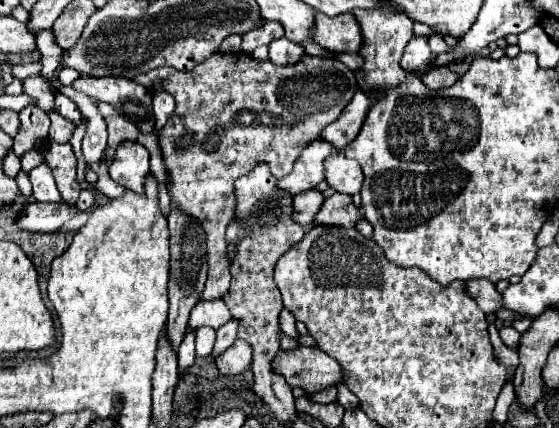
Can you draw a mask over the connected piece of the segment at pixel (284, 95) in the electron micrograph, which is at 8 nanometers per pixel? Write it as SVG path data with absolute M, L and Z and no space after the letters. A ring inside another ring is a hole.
M216 53L202 61L190 71L176 71L172 67L160 67L154 73L154 81L160 81L162 89L172 89L176 99L176 109L160 129L160 147L164 153L164 163L168 165L172 177L172 203L200 219L206 231L208 243L208 281L202 299L218 299L228 291L230 285L230 265L226 261L224 231L236 215L236 195L234 181L258 163L266 163L276 179L286 177L302 149L318 139L320 131L338 119L342 109L352 101L358 91L356 75L340 61L330 57L304 57L296 65L278 67L272 61L258 61L246 53Z

